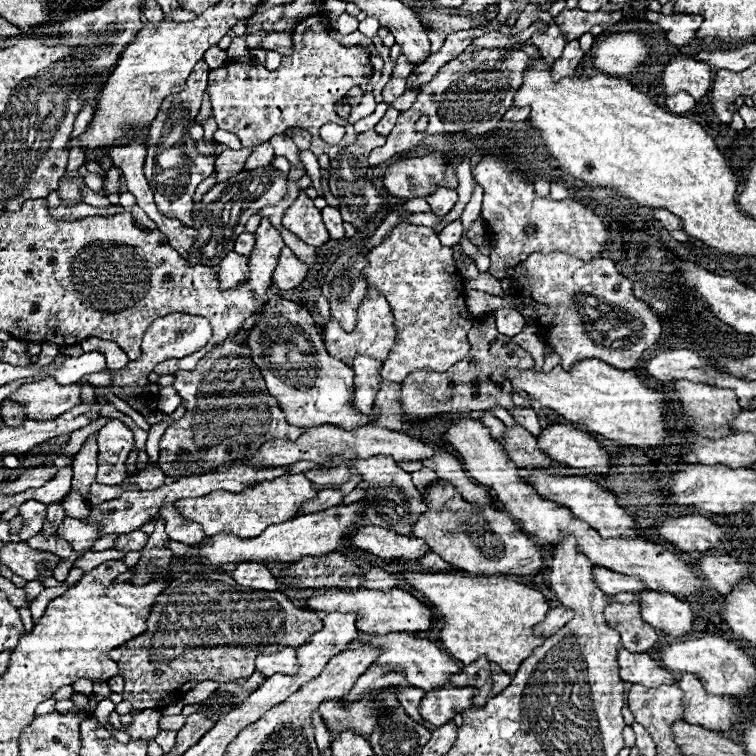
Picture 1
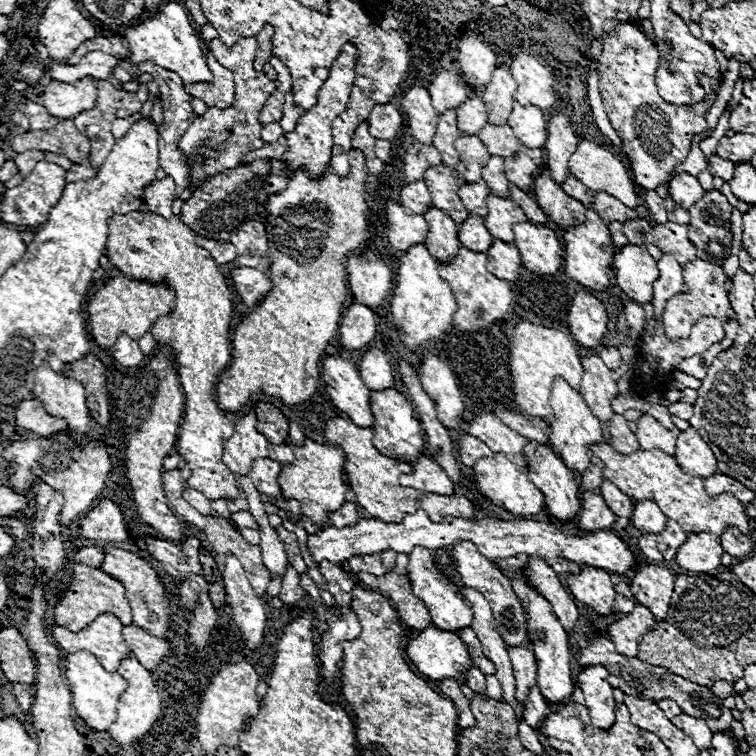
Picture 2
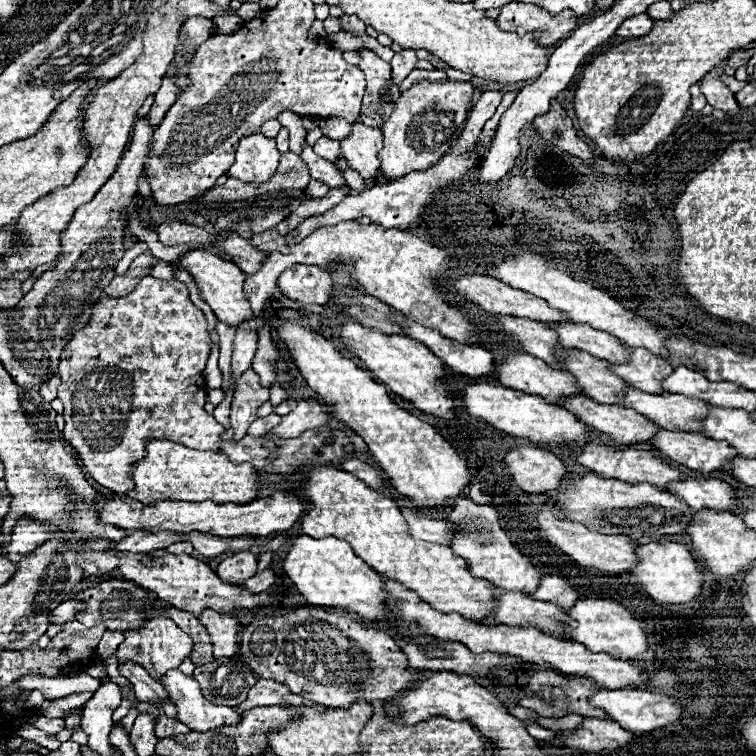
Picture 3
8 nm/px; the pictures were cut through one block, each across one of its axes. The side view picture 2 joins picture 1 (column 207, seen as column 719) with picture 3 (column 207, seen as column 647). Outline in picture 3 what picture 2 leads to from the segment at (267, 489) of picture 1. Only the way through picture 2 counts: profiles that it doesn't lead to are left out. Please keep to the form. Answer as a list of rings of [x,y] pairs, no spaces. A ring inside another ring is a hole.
[[[148,440],[146,454],[142,460],[132,464],[130,476],[134,490],[126,492],[126,496],[140,500],[142,504],[154,504],[158,500],[248,504],[256,498],[260,488],[258,472],[252,464],[232,464],[226,454],[214,450],[194,450],[170,440]]]

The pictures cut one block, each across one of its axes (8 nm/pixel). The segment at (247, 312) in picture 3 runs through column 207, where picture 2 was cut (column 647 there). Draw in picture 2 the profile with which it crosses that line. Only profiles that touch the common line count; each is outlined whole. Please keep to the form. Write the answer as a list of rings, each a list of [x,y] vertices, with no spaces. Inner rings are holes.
[[[626,244],[614,252],[612,270],[616,272],[618,286],[636,302],[652,302],[652,284],[658,278],[656,260],[646,248]]]

